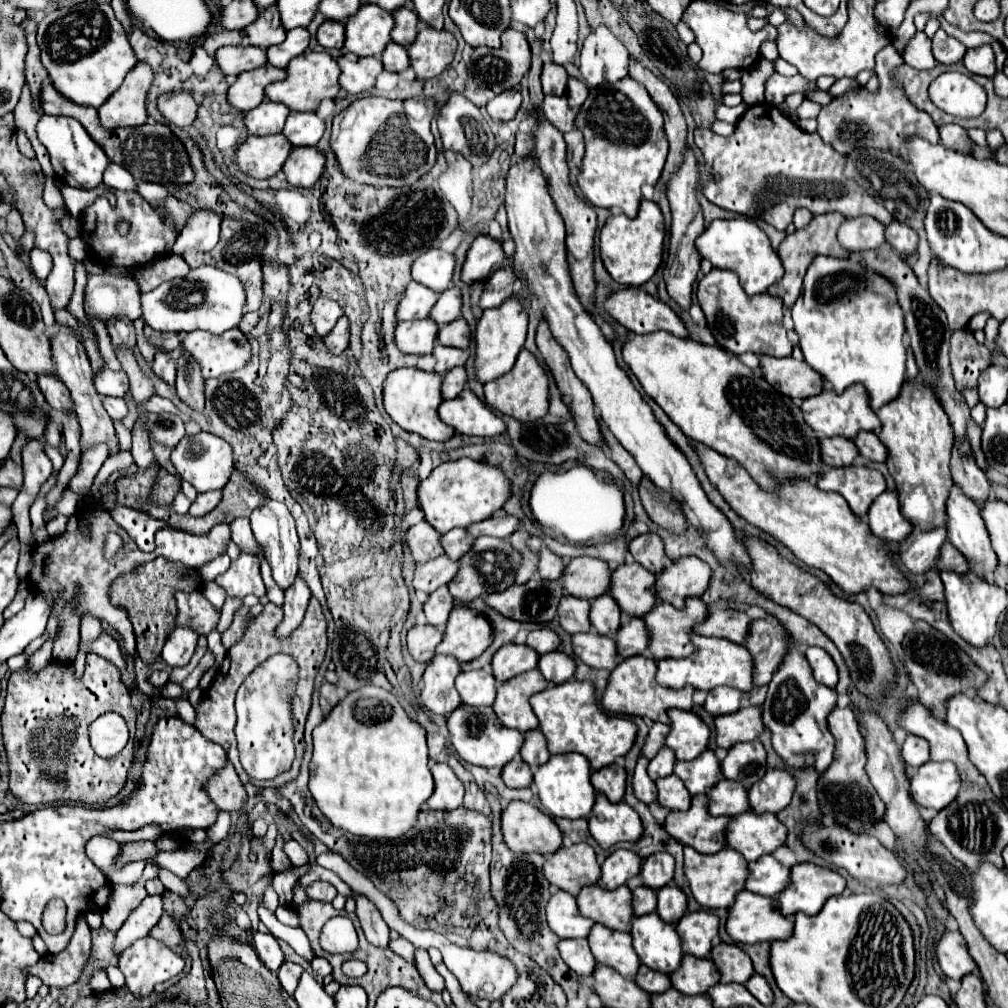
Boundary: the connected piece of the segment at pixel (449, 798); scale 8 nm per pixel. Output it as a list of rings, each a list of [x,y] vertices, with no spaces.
[[[432,763],[430,767],[434,775],[434,793],[426,801],[428,809],[440,809],[440,811],[452,811],[462,805],[464,797],[464,785],[462,781],[452,773],[452,769],[444,763]]]

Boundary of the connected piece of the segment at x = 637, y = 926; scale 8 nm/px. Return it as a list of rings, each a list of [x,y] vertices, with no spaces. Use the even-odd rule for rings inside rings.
[[[656,913],[636,917],[630,935],[634,951],[646,967],[666,975],[678,969],[682,959],[680,937],[676,937],[674,927],[660,921]]]

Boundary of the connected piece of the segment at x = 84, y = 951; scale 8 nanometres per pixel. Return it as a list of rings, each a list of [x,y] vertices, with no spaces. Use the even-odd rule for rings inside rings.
[[[84,915],[78,917],[74,935],[68,947],[58,955],[44,955],[36,965],[28,967],[28,975],[36,975],[48,987],[68,987],[78,981],[86,961],[90,957],[90,927]]]

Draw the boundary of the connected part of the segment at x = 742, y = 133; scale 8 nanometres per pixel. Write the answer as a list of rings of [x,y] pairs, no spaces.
[[[766,103],[748,107],[748,111],[736,123],[736,129],[730,137],[718,137],[710,129],[696,127],[694,141],[696,141],[696,147],[702,151],[706,171],[710,173],[710,181],[702,185],[702,195],[710,203],[722,209],[740,213],[750,219],[762,219],[780,231],[784,231],[792,223],[792,215],[800,207],[806,207],[814,215],[830,213],[830,211],[838,211],[844,217],[870,215],[884,225],[894,219],[882,205],[876,205],[876,201],[872,201],[872,197],[868,197],[868,193],[864,193],[860,185],[856,185],[854,181],[848,181],[842,175],[844,155],[832,149],[832,145],[824,143],[818,133],[804,133],[778,107],[776,107],[776,115],[774,115],[774,109]]]

